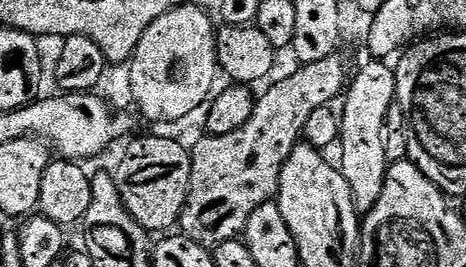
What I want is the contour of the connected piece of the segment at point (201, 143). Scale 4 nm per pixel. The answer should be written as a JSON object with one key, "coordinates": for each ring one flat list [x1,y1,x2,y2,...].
{"coordinates":[[337,53,330,57,322,57,322,61,314,61,313,63,305,63,297,66,297,71,293,75,288,75,285,79,280,79,272,87,272,115,264,109,257,110,256,114,250,117,250,121,246,121,246,125,242,125,242,129,234,129,234,133,222,133,221,135,205,134,204,139,200,139,196,144,191,144,190,154,192,157,192,172,190,173,190,189,188,190,188,204,184,206,184,211,180,214,179,230,186,237,190,237,195,243,201,243,203,247,209,249,215,248,218,243,225,243,231,239,240,239,246,229,246,221,250,221,250,213,254,213,254,209,258,209,258,205,263,203,271,203,277,198,280,189,280,178,282,177,282,169,286,165,286,161,290,157,292,150,296,148,296,144,301,142,306,125,310,121,310,117,314,113,314,109,322,109,323,107,335,104,345,94,346,88,350,82,350,70,344,64,343,54]]}

